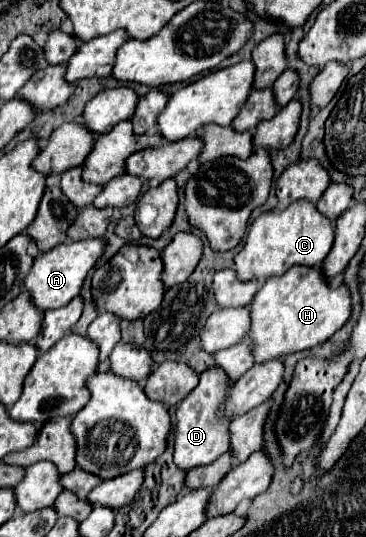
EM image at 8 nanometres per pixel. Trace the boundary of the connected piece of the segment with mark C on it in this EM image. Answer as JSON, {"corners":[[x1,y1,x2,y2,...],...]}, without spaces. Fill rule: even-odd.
{"corners":[[299,200,285,210,271,210,261,214,247,236,243,250,235,256,235,272,241,282,265,280,271,276,285,274,291,266,321,266,333,246,333,224,321,220,317,208]]}

